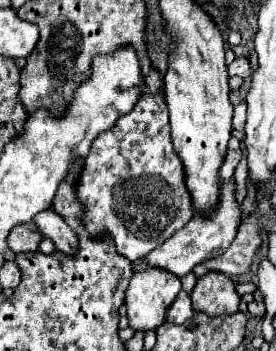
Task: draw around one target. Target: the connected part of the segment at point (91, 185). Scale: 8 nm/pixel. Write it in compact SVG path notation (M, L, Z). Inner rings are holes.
M140 96L134 112L120 116L110 130L102 132L92 142L78 184L78 198L82 204L86 204L86 228L90 236L102 236L102 232L106 232L114 238L118 252L132 262L150 254L176 230L188 224L188 220L194 216L192 196L186 190L184 164L172 148L168 108L162 96Z

